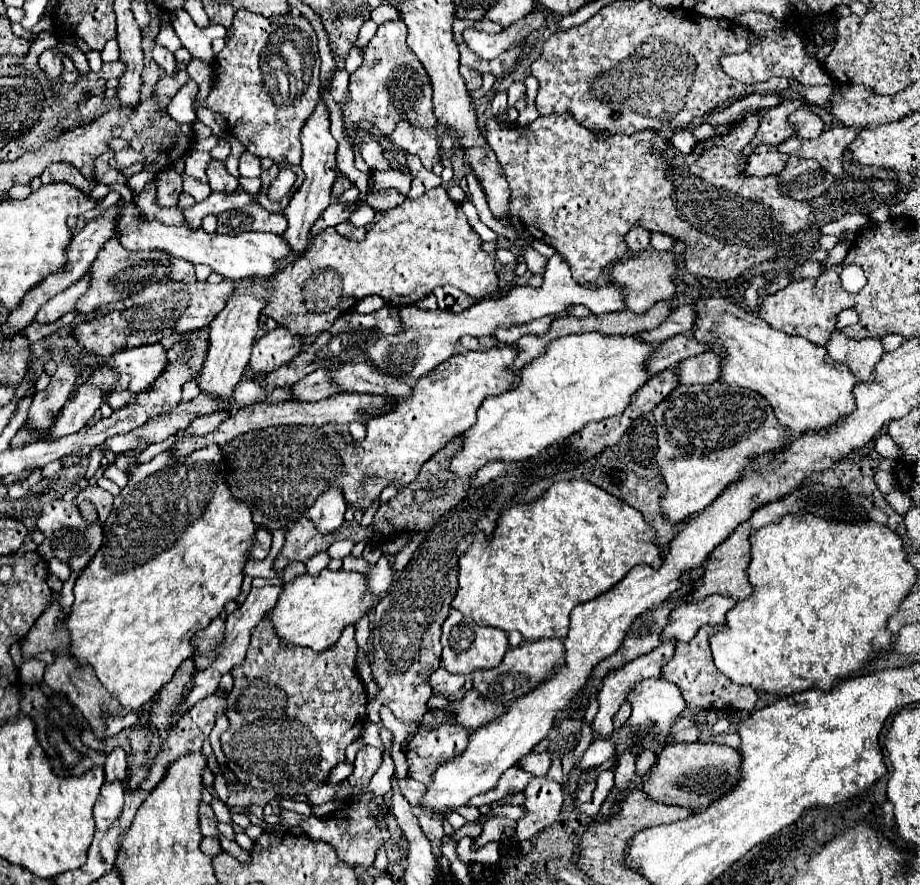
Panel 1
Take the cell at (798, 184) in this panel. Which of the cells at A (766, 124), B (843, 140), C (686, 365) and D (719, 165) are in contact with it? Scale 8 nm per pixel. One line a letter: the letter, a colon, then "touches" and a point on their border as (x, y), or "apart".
A: apart
B: touches (816, 161)
C: apart
D: touches (786, 194)

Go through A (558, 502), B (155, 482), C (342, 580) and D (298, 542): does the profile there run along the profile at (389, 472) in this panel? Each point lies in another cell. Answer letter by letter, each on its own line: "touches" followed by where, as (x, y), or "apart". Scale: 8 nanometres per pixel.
A: apart
B: touches (239, 500)
C: apart
D: touches (297, 521)

